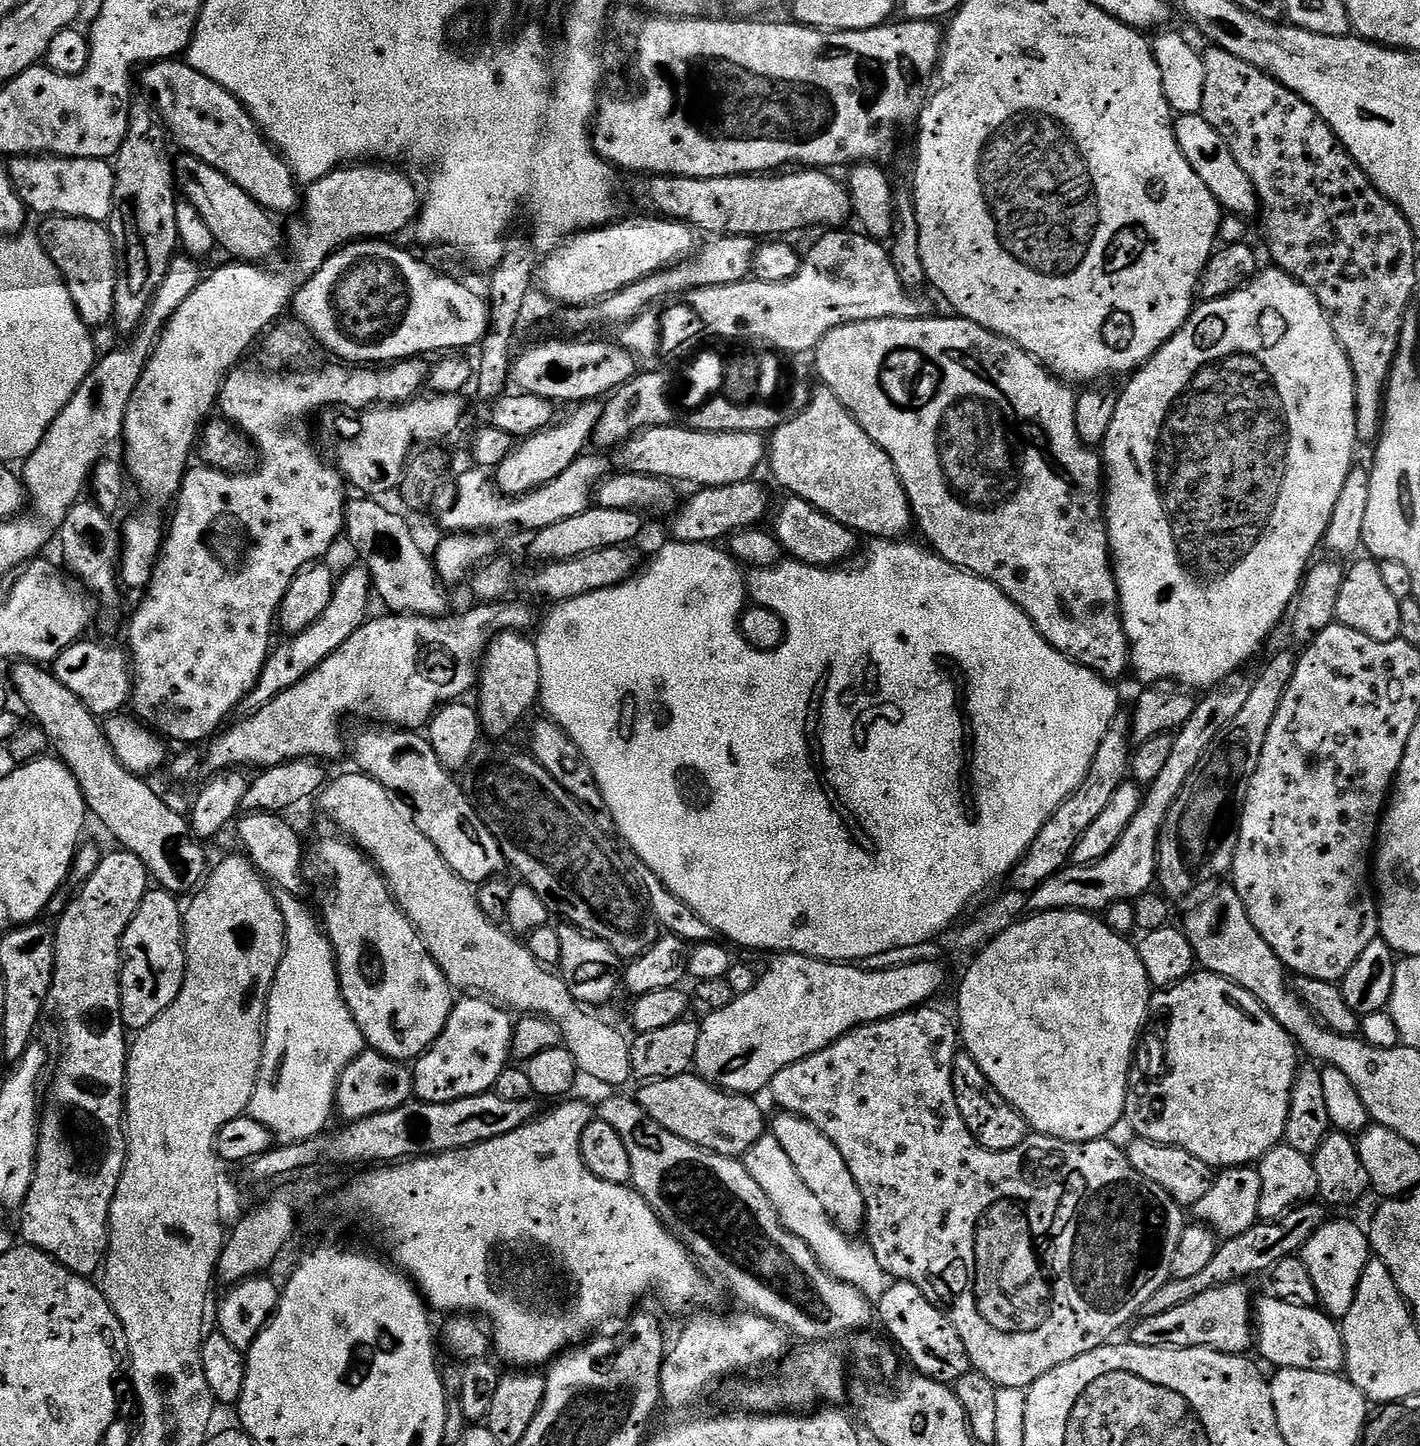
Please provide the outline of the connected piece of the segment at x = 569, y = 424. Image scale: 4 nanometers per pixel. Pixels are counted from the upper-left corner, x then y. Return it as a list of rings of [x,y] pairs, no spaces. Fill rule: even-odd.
[[[581,402],[571,409],[572,412],[564,421],[553,422],[549,428],[535,432],[533,436],[525,436],[513,447],[512,453],[494,469],[494,483],[505,496],[524,496],[527,492],[537,492],[544,484],[558,478],[585,451],[584,448],[593,439],[600,421],[601,405],[596,402]]]

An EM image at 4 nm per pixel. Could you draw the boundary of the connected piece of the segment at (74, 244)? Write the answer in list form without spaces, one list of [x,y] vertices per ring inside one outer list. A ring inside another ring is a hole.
[[[49,216],[39,223],[40,247],[46,250],[46,254],[64,277],[82,322],[92,330],[109,323],[114,310],[116,251],[107,227],[99,220],[83,220],[73,216]]]

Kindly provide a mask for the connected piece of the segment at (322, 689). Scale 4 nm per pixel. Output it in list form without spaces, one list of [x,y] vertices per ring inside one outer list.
[[[480,602],[472,608],[469,612],[464,612],[461,616],[452,616],[453,614],[445,614],[439,618],[434,616],[414,616],[411,614],[383,614],[377,620],[374,618],[368,618],[364,625],[354,632],[330,656],[326,658],[318,667],[315,668],[306,678],[298,681],[294,686],[283,691],[282,694],[276,695],[271,702],[266,703],[258,711],[247,715],[244,721],[225,729],[218,737],[215,737],[206,754],[206,768],[210,774],[219,774],[223,771],[229,771],[230,769],[236,770],[239,768],[247,768],[250,766],[252,770],[263,770],[266,768],[273,768],[274,765],[282,765],[286,761],[292,760],[305,760],[305,759],[319,759],[326,762],[338,757],[344,750],[346,750],[346,742],[344,744],[342,740],[342,730],[340,728],[340,720],[346,717],[348,714],[356,714],[358,716],[365,716],[368,720],[381,720],[379,722],[384,726],[395,726],[397,729],[405,730],[420,730],[427,725],[428,721],[432,719],[432,713],[437,708],[443,708],[445,704],[455,704],[463,701],[464,696],[468,691],[477,687],[480,673],[482,671],[482,661],[484,653],[488,650],[488,645],[500,635],[501,632],[518,632],[523,633],[524,628],[528,628],[532,624],[532,608],[528,604],[512,604],[513,602]]]

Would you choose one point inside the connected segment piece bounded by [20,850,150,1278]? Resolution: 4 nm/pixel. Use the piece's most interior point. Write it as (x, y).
(81, 1144)

